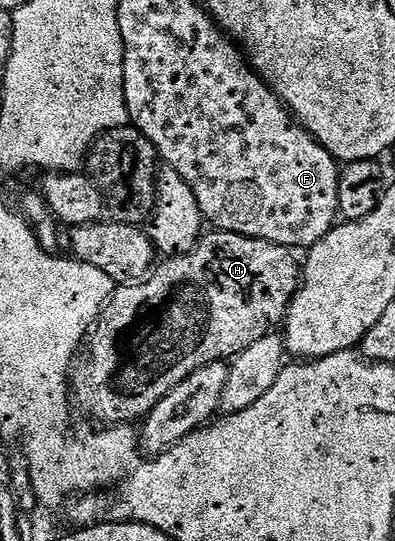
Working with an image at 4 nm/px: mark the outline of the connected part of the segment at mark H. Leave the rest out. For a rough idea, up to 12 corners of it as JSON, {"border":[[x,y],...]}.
{"border":[[211,232],[112,294],[69,371],[99,424],[284,317],[290,249]]}

